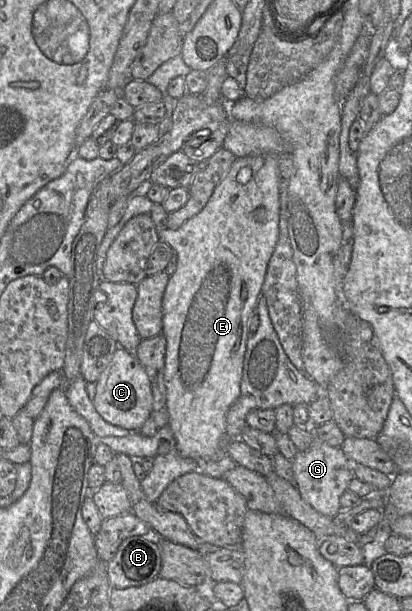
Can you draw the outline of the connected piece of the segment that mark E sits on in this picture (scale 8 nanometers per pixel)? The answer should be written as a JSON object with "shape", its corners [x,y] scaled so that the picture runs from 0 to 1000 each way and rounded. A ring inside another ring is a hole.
{"shape":[[[595,255],[575,257],[558,278],[522,306],[495,340],[473,354],[454,360],[427,376],[400,373],[383,378],[386,393],[403,396],[430,416],[430,437],[413,452],[393,491],[393,547],[403,555],[398,625],[403,633],[400,666],[410,678],[408,697],[425,718],[427,735],[437,746],[500,756],[546,743],[561,722],[549,709],[549,679],[563,661],[583,645],[583,627],[590,610],[592,583],[604,553],[602,529],[621,509],[636,468],[643,458],[653,426],[677,394],[680,358],[680,282],[670,255]]]}

